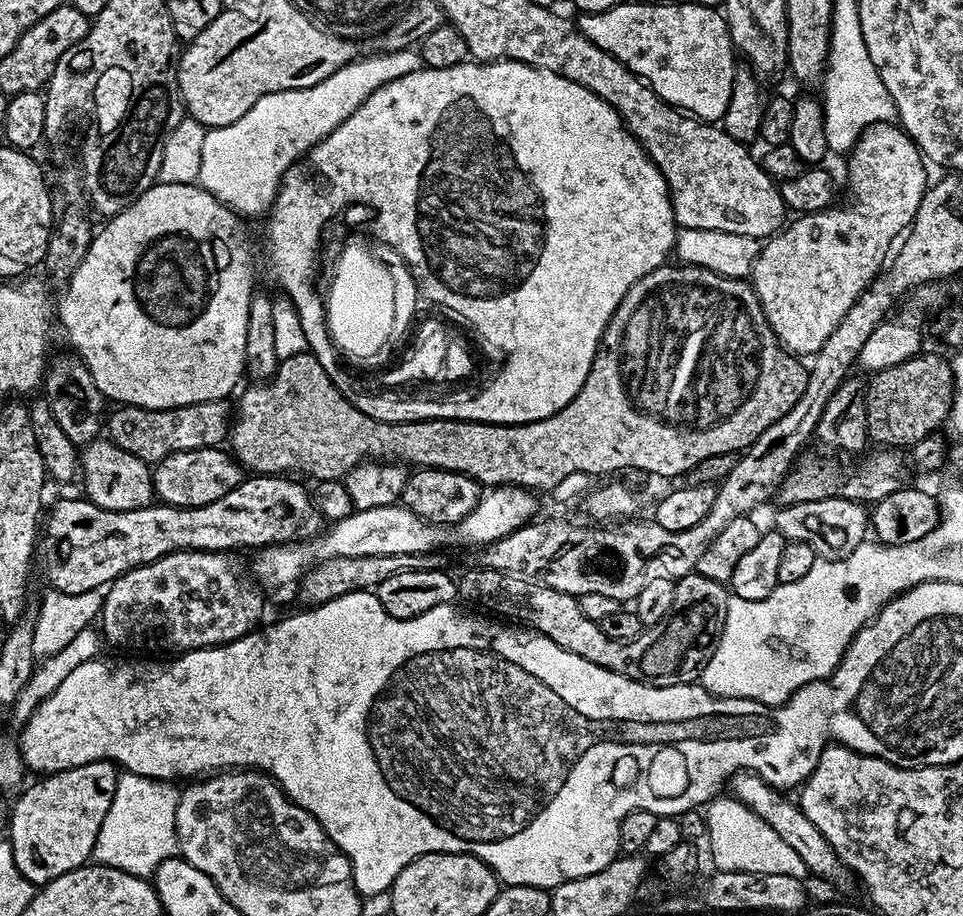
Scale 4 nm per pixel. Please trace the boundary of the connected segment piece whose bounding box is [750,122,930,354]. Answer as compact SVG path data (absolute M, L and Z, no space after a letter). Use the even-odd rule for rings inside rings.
M896 122L868 125L857 136L846 160L848 196L852 201L841 208L833 206L821 212L805 212L793 224L791 221L761 247L750 273L752 289L760 300L774 334L793 354L815 354L824 345L826 338L834 334L838 322L846 318L850 306L854 306L872 279L885 267L889 255L888 243L892 239L895 241L911 225L912 219L918 214L924 192L930 187L928 172L924 169L925 157L920 155L919 146Z

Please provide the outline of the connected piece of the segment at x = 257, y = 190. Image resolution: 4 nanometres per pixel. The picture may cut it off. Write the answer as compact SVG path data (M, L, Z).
M415 47L394 50L393 52L377 51L377 56L366 56L351 60L346 66L342 66L330 78L318 82L309 88L295 88L285 92L275 92L266 94L238 118L238 122L230 122L230 126L207 129L205 141L202 147L201 172L198 179L200 187L204 188L214 198L218 198L226 207L231 208L241 217L248 216L263 217L271 209L272 203L276 200L276 193L284 175L290 170L290 166L295 164L301 156L307 154L312 147L320 140L325 140L333 130L374 90L386 86L386 82L394 82L394 78L402 78L402 74L414 74L419 68L424 67L419 51Z

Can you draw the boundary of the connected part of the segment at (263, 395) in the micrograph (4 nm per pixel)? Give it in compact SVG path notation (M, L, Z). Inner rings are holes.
M309 351L281 360L271 380L251 386L253 388L239 393L240 405L237 403L234 408L234 419L230 424L230 451L252 474L305 472L316 482L339 480L357 464L375 457L372 455L379 450L380 444L386 443L388 435L394 432L393 425L380 424L362 414L362 410L358 410L358 406L354 406L351 399L340 391L330 374L322 370L322 362L318 362L318 358L314 358Z

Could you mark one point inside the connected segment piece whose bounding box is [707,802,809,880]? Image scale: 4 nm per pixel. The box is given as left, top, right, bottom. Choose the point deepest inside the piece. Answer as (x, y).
(740, 840)

